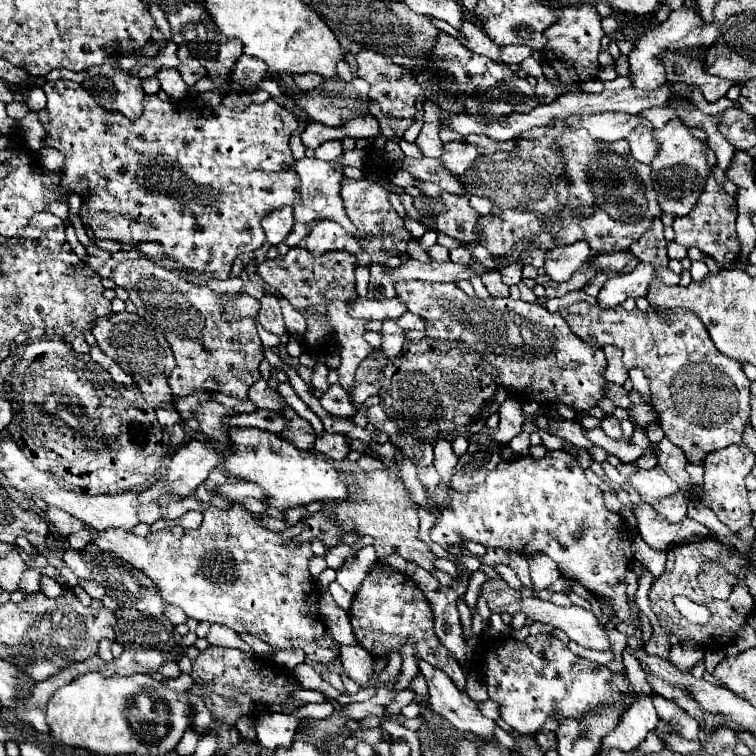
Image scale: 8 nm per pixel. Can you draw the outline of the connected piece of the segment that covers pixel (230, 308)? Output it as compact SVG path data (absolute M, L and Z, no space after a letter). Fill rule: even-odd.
M240 294L236 300L230 300L230 302L222 302L222 310L232 316L250 316L250 318L256 318L258 310L260 310L260 302L256 298L252 298L250 294Z

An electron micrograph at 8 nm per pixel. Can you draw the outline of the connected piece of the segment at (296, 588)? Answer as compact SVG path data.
M234 506L224 512L218 508L208 508L202 520L202 528L186 532L184 538L176 538L170 530L160 530L156 534L148 534L140 538L132 532L122 530L106 530L96 532L92 544L102 550L110 550L122 560L130 562L134 568L144 572L158 588L160 596L168 604L176 604L184 610L188 618L198 622L222 624L232 628L234 632L248 632L262 638L266 644L278 650L302 650L308 662L330 664L340 656L340 648L324 648L318 644L318 638L326 634L326 626L318 612L318 592L314 592L314 584L310 584L308 562L312 558L310 544L300 546L284 546L288 540L282 540L276 532L258 526L250 512L242 506Z

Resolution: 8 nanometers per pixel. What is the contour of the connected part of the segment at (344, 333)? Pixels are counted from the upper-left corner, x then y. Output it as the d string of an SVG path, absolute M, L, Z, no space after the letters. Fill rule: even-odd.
M292 248L286 256L278 256L274 260L266 260L264 264L258 266L258 274L262 276L262 280L266 280L268 284L272 284L274 288L278 288L278 292L296 308L296 310L304 310L310 306L326 306L328 314L326 320L320 320L318 316L308 316L306 314L306 322L308 322L308 332L304 334L304 342L310 354L324 350L324 346L338 346L340 348L340 358L342 364L338 368L338 376L340 376L340 386L344 388L344 392L350 396L352 394L352 386L354 386L354 372L360 366L360 362L364 358L368 358L376 348L370 346L362 334L364 334L364 324L366 320L356 320L348 316L348 304L352 298L356 298L356 278L354 278L354 270L356 270L356 260L352 258L352 254L348 252L330 252L324 256L312 256L308 250L304 248Z

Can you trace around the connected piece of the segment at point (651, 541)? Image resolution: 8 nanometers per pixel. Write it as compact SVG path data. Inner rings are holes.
M650 504L634 506L638 530L644 542L654 550L668 550L676 544L693 543L712 538L712 532L699 522L686 517L682 522L668 522Z

